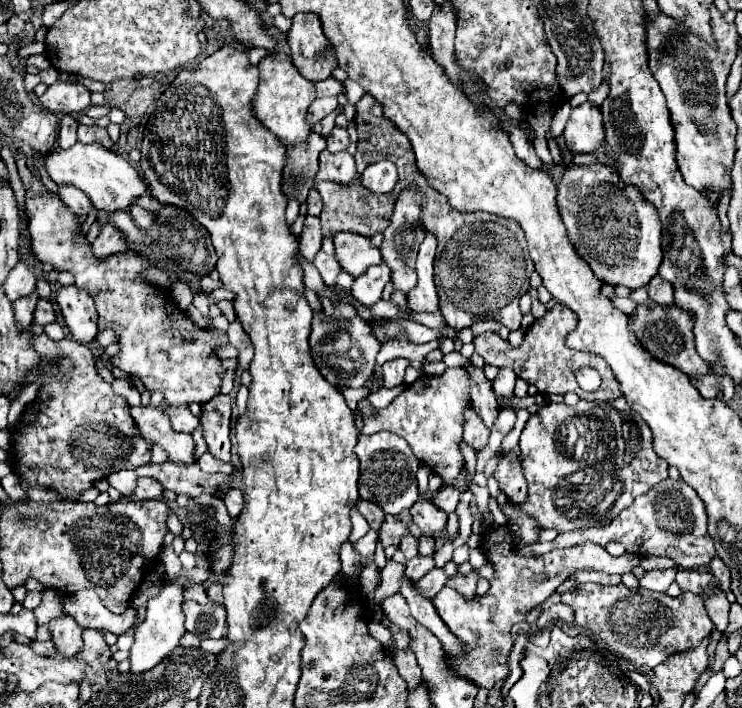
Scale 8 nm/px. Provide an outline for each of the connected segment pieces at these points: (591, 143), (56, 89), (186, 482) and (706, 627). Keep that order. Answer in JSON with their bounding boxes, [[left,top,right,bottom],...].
[[564,102,604,154],[40,82,90,114],[136,464,224,498],[561,583,712,666]]

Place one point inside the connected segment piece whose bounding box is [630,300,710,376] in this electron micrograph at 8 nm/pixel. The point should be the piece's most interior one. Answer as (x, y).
(665, 331)

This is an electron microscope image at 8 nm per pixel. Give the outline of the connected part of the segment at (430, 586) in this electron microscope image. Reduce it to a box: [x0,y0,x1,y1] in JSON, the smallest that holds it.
[414,568,446,598]

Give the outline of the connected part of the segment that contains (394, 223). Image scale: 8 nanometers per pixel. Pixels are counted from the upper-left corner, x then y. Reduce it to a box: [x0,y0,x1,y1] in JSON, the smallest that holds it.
[380,188,426,294]

